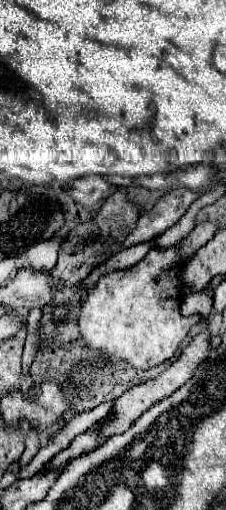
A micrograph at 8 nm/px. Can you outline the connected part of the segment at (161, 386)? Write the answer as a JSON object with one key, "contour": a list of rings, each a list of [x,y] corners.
{"contour":[[[202,331],[202,333],[198,333],[198,335],[190,341],[188,347],[182,349],[182,355],[180,355],[162,375],[158,375],[158,377],[152,379],[152,381],[146,381],[146,383],[142,383],[142,385],[136,385],[136,387],[128,389],[122,397],[118,397],[118,399],[114,401],[114,409],[112,409],[112,411],[116,413],[116,417],[106,425],[106,431],[102,431],[102,443],[104,443],[108,437],[112,437],[112,435],[124,433],[148,407],[152,407],[154,403],[158,403],[158,401],[164,399],[166,395],[172,395],[178,387],[182,387],[182,383],[186,383],[186,379],[190,379],[190,375],[196,371],[198,363],[202,363],[202,361],[206,359],[206,355],[208,355],[208,333]]]}

